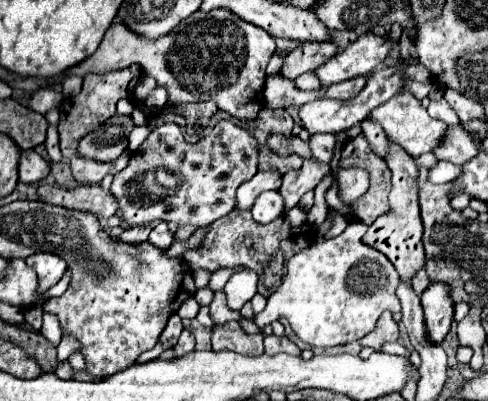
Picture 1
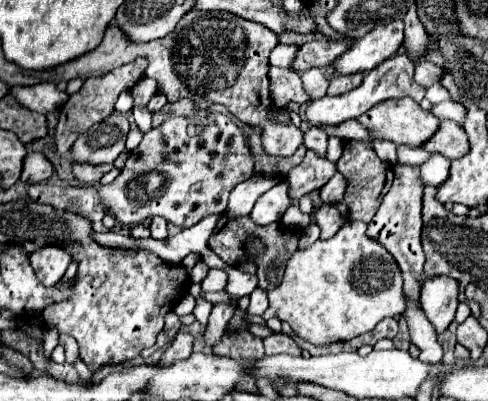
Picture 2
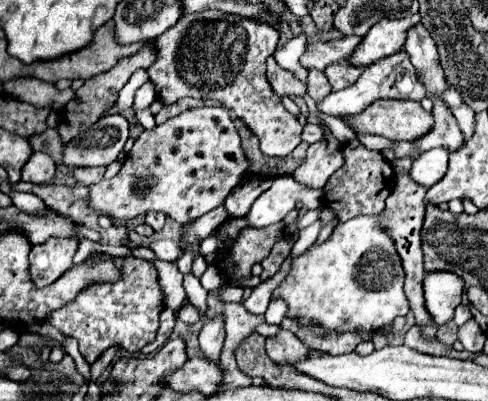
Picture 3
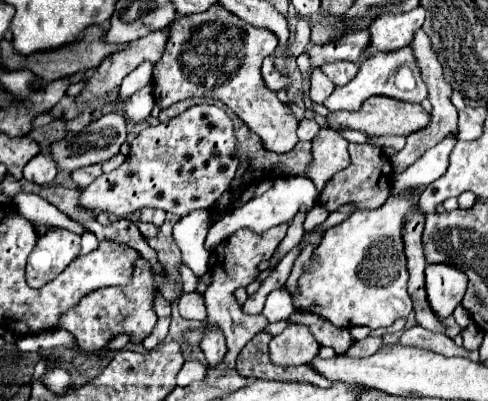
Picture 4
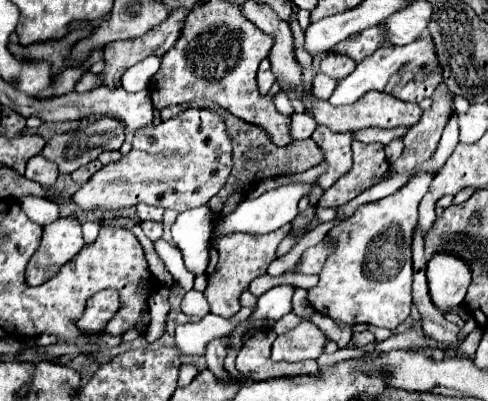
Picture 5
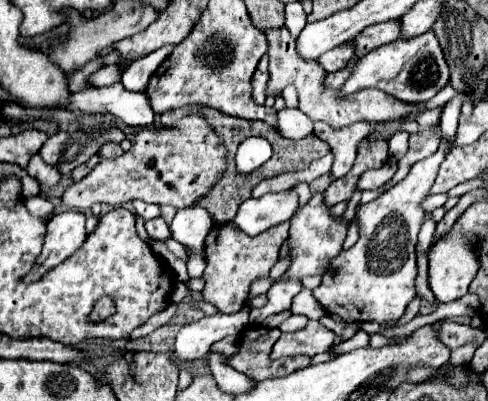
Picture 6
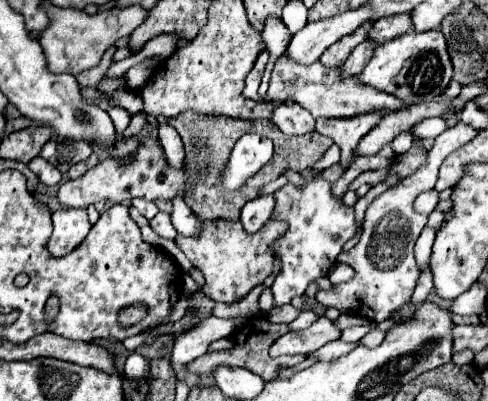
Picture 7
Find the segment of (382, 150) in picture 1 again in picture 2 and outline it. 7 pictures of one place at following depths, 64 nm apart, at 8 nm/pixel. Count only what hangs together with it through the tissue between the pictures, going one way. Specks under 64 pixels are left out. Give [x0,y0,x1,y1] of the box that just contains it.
[374,138,396,164]

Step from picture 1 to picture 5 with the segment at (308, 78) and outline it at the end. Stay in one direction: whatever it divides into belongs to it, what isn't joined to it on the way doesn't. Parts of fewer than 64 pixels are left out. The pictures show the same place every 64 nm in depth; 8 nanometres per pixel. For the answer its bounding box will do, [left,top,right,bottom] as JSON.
[312,72,338,98]

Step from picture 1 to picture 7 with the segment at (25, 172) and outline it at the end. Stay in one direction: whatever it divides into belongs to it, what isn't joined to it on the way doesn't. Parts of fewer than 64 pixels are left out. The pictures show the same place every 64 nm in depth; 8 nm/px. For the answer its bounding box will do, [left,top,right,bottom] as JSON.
[28,156,62,186]

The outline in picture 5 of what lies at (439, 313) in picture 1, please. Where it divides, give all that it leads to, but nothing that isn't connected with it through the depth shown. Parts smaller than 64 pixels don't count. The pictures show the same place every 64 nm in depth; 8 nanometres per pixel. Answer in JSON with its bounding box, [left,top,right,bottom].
[428,252,472,312]

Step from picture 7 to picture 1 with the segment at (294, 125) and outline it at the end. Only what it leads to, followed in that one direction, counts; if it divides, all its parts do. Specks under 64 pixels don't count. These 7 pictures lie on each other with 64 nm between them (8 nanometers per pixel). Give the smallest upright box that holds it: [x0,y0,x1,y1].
[308,134,336,162]

